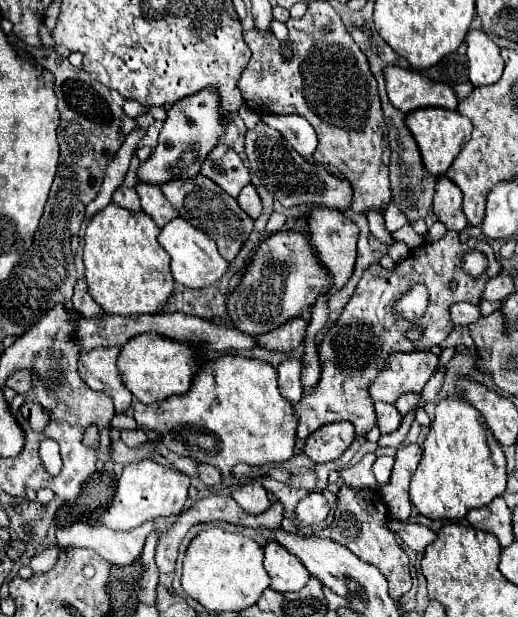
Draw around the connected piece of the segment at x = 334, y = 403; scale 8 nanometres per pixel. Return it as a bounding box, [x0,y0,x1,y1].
[295,232,501,440]

